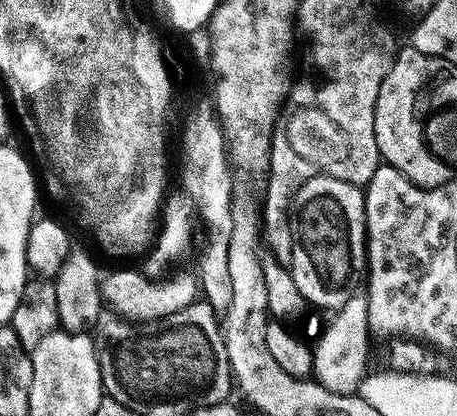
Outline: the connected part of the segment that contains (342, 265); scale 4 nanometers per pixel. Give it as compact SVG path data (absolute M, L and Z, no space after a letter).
M317 175L307 181L291 201L289 211L292 231L292 257L289 261L292 281L306 298L307 304L337 309L360 291L368 271L368 240L366 238L366 197L363 188L349 179Z

